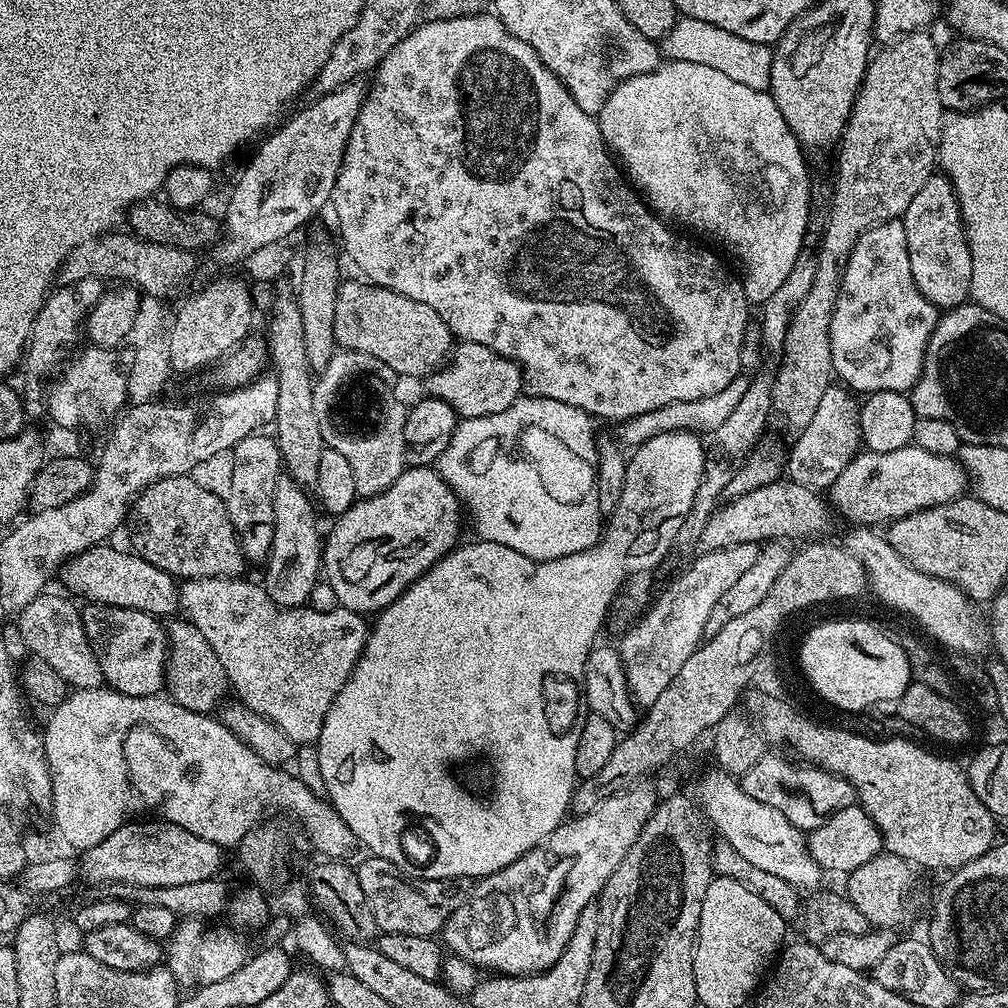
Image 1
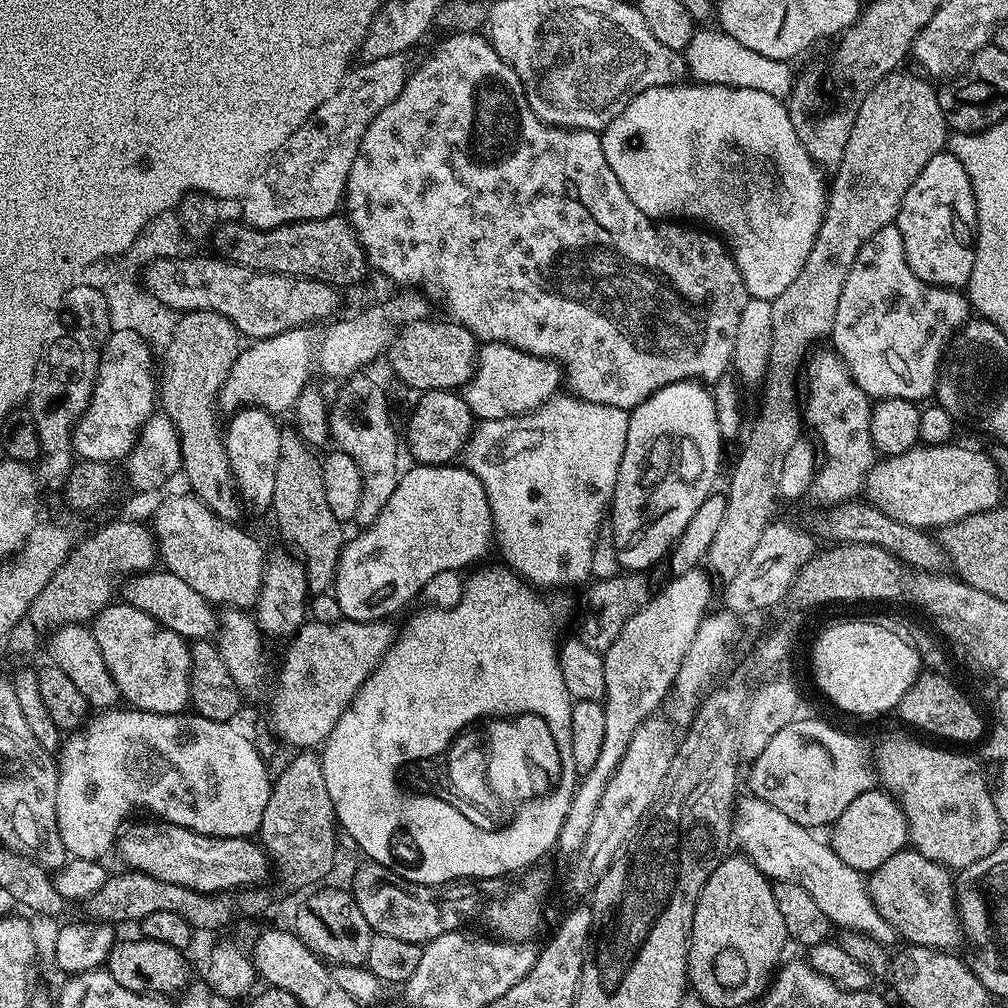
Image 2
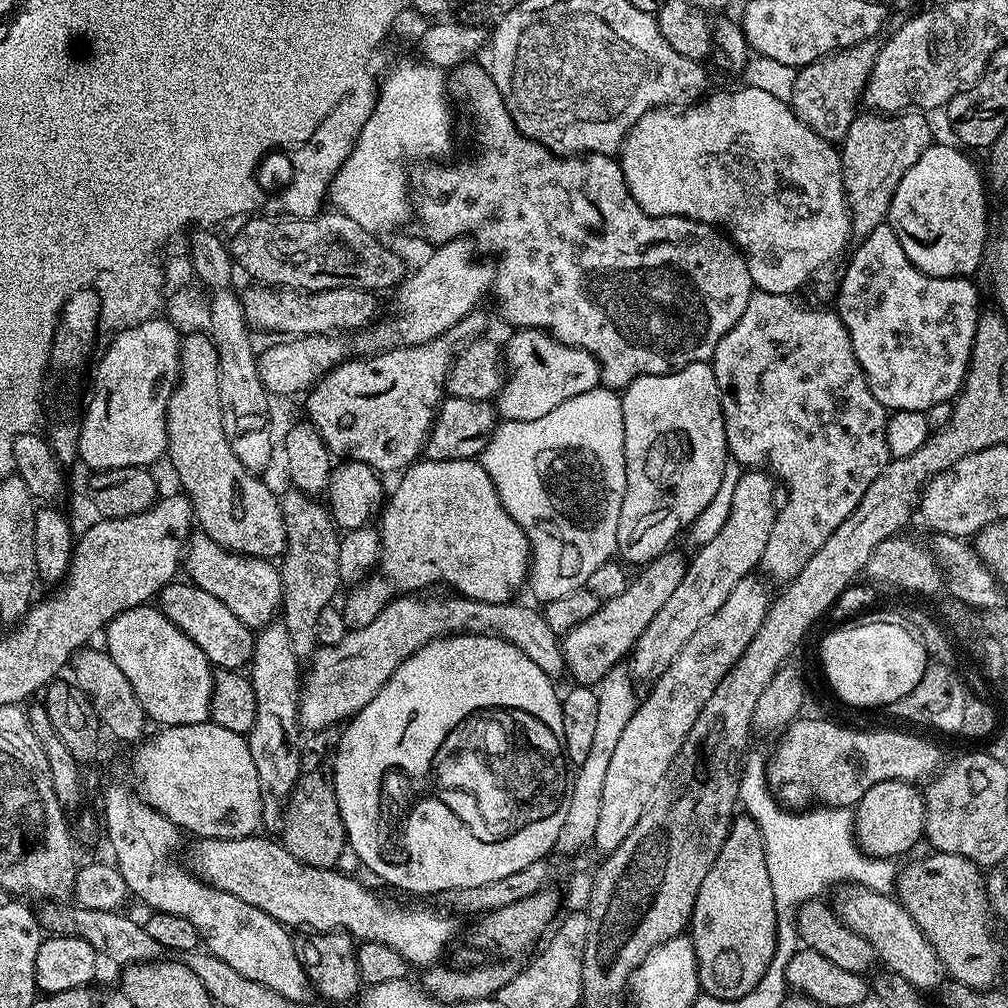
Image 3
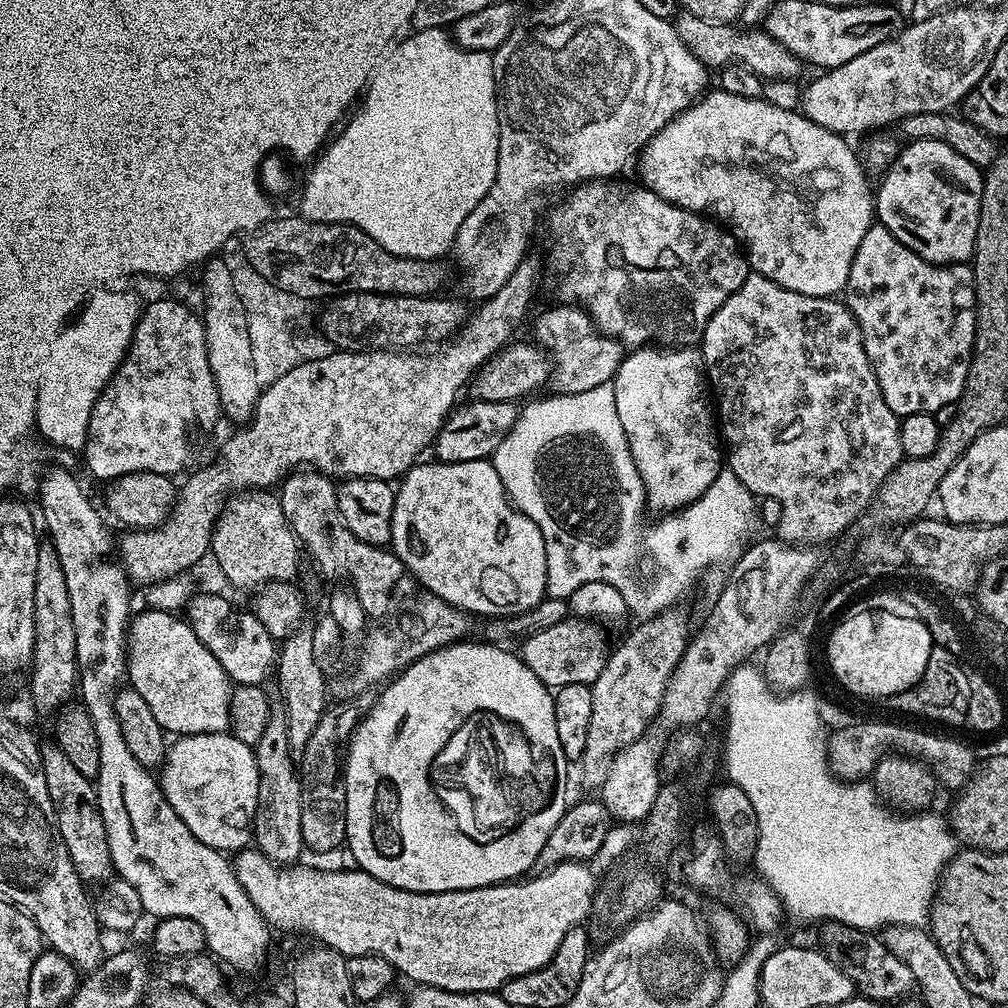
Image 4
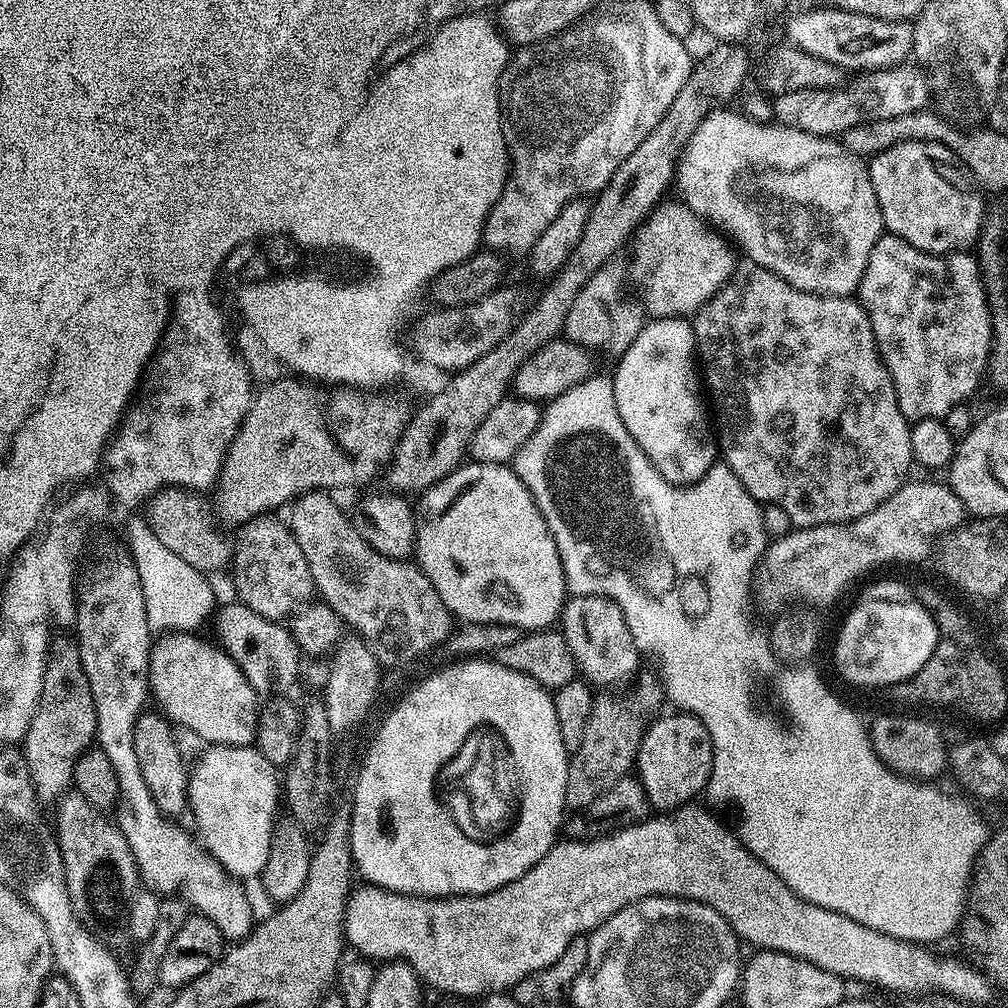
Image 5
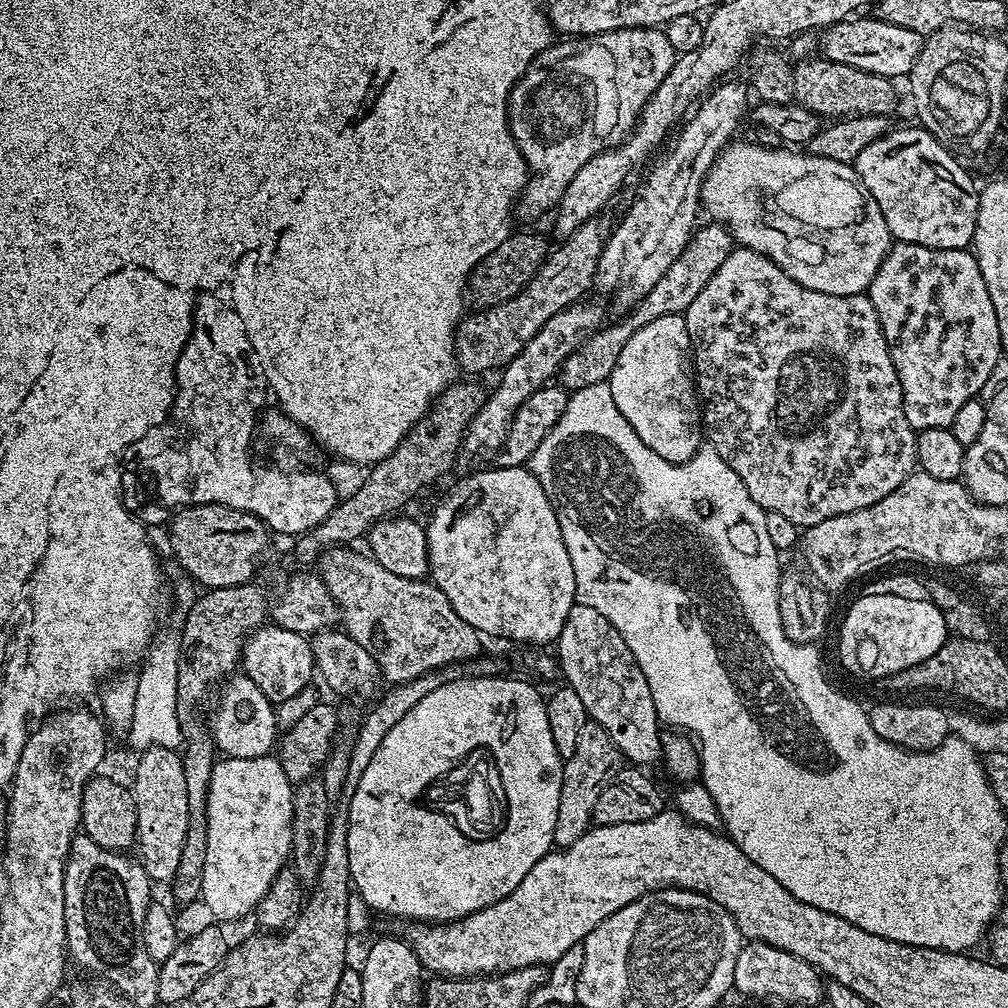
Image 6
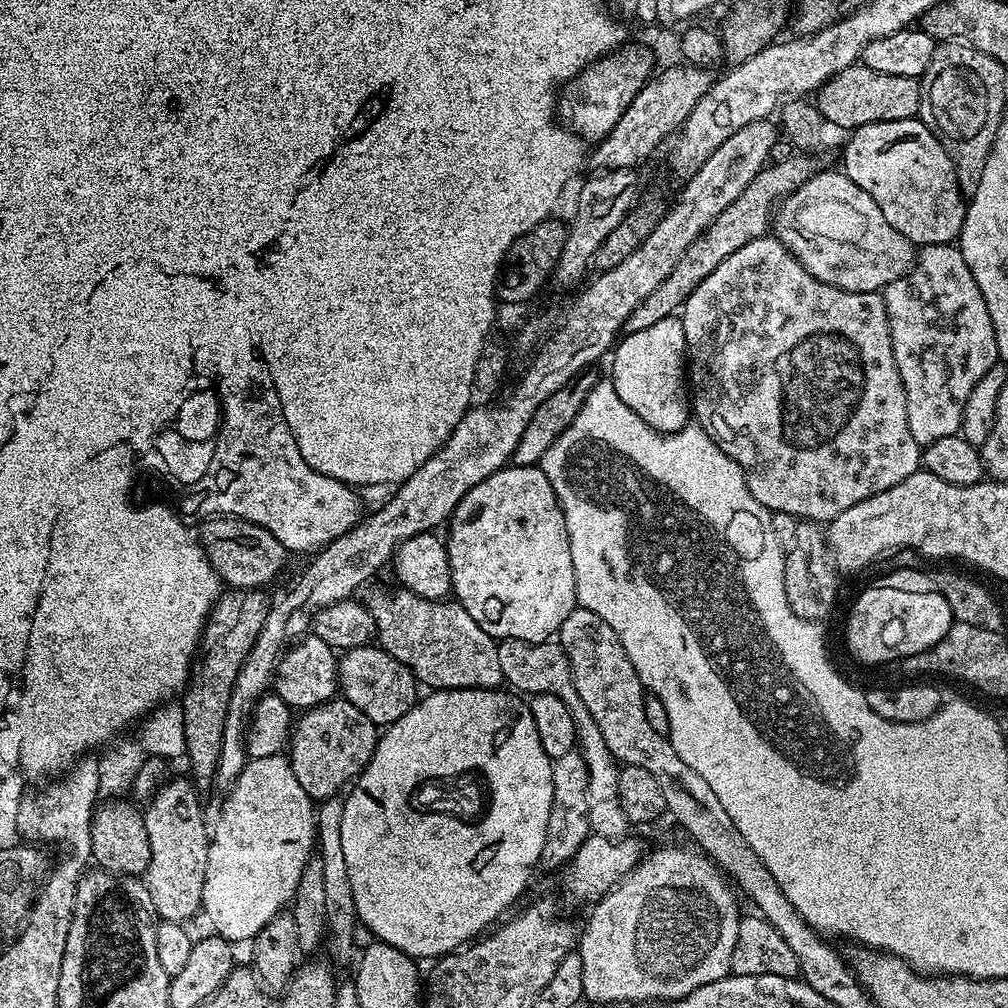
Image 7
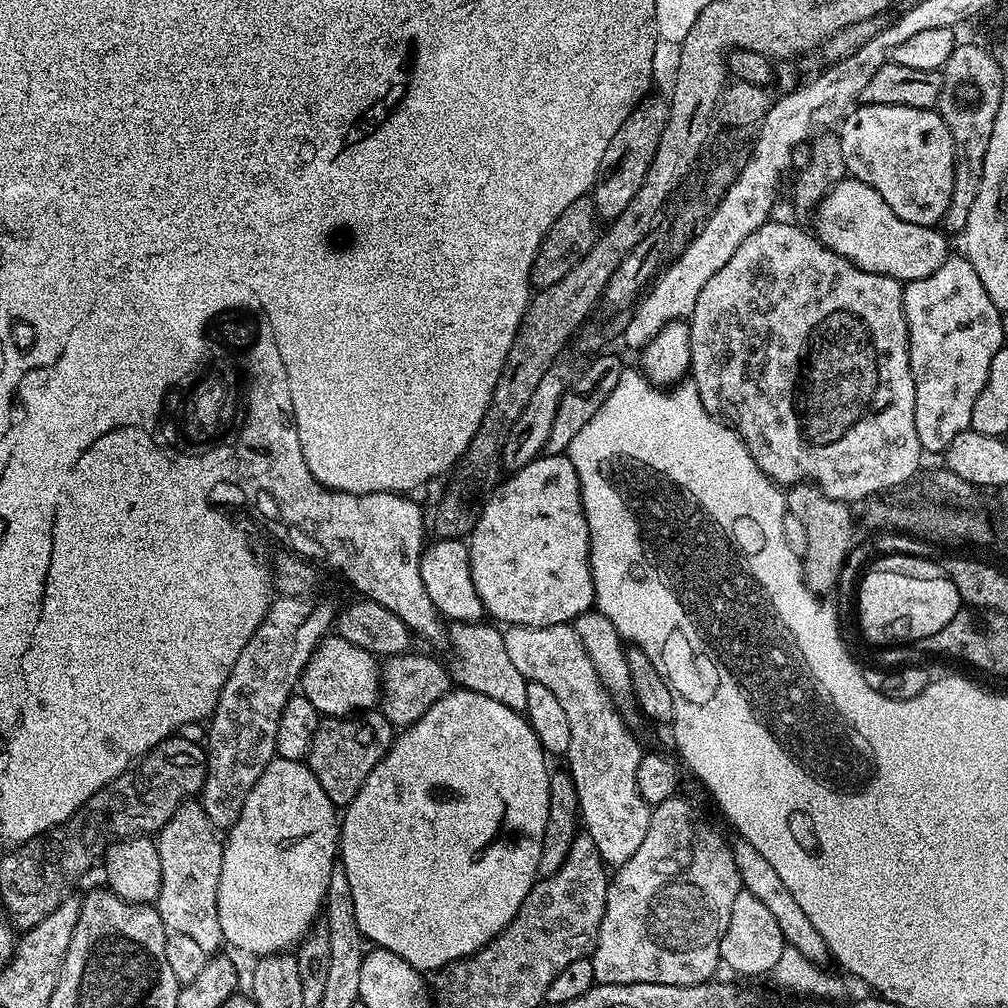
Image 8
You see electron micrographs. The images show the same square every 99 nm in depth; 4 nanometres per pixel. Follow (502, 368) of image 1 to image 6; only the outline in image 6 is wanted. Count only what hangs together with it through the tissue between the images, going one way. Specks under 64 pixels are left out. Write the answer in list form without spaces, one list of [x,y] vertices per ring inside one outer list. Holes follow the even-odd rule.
[[[729,82],[711,89],[695,105],[694,111],[683,121],[679,129],[680,137],[673,142],[668,157],[653,166],[640,197],[629,206],[620,225],[617,228],[615,225],[608,233],[602,258],[598,258],[595,287],[612,292],[612,304],[617,308],[617,313],[627,313],[636,301],[650,294],[654,282],[670,270],[674,258],[682,254],[697,227],[696,215],[702,212],[702,182],[716,157],[735,137],[732,135],[749,107],[745,90]]]

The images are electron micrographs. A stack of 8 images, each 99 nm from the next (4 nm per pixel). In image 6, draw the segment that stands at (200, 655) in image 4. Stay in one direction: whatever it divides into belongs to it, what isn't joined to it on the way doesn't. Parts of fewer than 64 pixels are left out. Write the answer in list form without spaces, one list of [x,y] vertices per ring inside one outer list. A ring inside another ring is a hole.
[[[246,674],[233,675],[223,685],[211,716],[211,741],[220,752],[224,751],[221,753],[225,757],[258,758],[269,755],[277,747],[276,708]]]

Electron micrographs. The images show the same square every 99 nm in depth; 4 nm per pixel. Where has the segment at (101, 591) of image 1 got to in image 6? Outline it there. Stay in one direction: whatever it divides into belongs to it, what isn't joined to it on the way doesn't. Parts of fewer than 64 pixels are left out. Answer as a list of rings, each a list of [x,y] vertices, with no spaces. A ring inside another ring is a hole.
[[[271,622],[265,623],[248,637],[246,664],[247,662],[246,675],[276,706],[293,698],[294,694],[311,685],[314,680],[316,663],[312,657],[311,639],[302,633],[292,633],[290,630],[282,629]]]

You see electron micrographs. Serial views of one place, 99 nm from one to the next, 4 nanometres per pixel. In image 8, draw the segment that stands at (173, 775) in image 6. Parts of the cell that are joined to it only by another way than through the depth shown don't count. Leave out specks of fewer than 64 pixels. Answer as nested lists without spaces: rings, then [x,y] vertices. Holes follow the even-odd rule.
[[[173,818],[168,821],[165,828],[161,828],[155,837],[156,854],[158,866],[160,867],[160,893],[157,894],[154,907],[160,916],[160,922],[165,933],[173,932],[173,937],[187,942],[197,953],[212,954],[221,947],[222,937],[220,927],[216,918],[216,877],[218,875],[217,865],[208,857],[196,828],[188,820]]]

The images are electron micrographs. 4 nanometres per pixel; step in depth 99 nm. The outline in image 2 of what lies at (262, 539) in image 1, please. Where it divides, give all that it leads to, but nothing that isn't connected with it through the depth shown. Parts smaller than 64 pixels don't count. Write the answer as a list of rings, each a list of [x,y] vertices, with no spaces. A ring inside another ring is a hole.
[[[244,406],[231,413],[226,431],[223,433],[226,454],[229,456],[229,464],[232,467],[232,474],[235,480],[235,488],[239,499],[245,505],[248,504],[256,512],[268,512],[274,498],[274,474],[278,470],[278,450],[280,449],[281,425],[276,425],[277,417],[264,408],[255,406]]]

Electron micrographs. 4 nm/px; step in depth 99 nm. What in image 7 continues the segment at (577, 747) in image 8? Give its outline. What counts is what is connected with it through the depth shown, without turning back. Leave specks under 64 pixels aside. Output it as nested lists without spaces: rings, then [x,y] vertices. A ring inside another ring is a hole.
[[[501,640],[497,650],[503,679],[509,689],[520,694],[525,694],[524,692],[554,694],[562,698],[562,702],[566,702],[574,718],[578,751],[583,756],[588,771],[588,821],[592,823],[592,832],[597,836],[623,837],[627,833],[624,831],[630,828],[630,821],[620,805],[618,778],[621,765],[613,758],[610,746],[606,746],[606,738],[602,738],[602,730],[598,730],[598,722],[590,718],[590,710],[586,710],[586,702],[578,698],[578,690],[572,681],[572,668],[568,664],[564,647],[558,642],[531,644],[521,640]]]

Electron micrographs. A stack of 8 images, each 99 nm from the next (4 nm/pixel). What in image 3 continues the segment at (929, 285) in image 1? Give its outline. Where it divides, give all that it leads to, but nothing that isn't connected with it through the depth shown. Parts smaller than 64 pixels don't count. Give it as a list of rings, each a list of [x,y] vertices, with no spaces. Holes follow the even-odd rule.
[[[939,142],[929,144],[922,158],[918,158],[918,162],[914,162],[914,166],[910,166],[906,174],[902,174],[902,182],[898,182],[894,190],[888,211],[887,223],[891,224],[894,234],[898,234],[898,242],[902,242],[906,258],[910,258],[912,265],[928,276],[972,278],[984,260],[984,243],[988,240],[988,204],[984,201],[986,180],[981,169],[979,172],[972,165],[972,160],[968,157],[971,155],[956,148]]]

